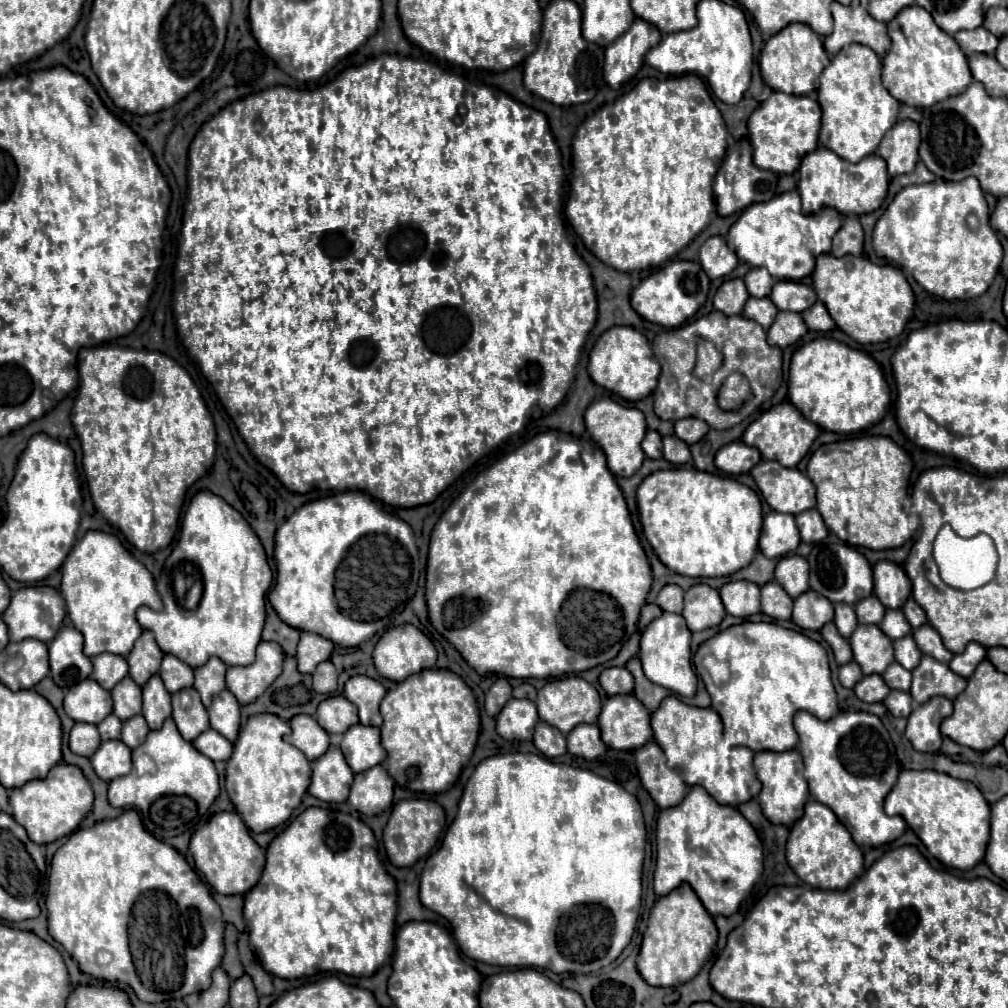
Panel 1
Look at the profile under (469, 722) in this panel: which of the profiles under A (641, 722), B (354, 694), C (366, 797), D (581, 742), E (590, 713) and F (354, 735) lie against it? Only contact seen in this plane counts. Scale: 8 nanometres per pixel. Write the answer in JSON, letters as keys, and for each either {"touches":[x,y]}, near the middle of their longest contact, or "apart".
{"A":"apart","B":{"touches":[379,710]},"C":{"touches":[389,774]},"D":"apart","E":"apart","F":{"touches":[383,745]}}

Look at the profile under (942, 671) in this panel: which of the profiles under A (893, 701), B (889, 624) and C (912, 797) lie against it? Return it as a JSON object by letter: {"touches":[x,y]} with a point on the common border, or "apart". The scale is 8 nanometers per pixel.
{"A":{"touches":[912,698]},"B":"apart","C":"apart"}

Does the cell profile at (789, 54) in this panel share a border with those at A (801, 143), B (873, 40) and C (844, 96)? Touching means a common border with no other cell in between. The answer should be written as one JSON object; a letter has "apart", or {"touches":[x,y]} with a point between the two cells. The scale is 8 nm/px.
{"A":{"touches":[792,93]},"B":{"touches":[824,47]},"C":{"touches":[821,74]}}

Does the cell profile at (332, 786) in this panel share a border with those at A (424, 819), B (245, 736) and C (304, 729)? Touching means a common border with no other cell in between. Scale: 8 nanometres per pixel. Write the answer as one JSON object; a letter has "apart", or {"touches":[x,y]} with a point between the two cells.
{"A":"apart","B":{"touches":[310,777]},"C":{"touches":[323,754]}}

